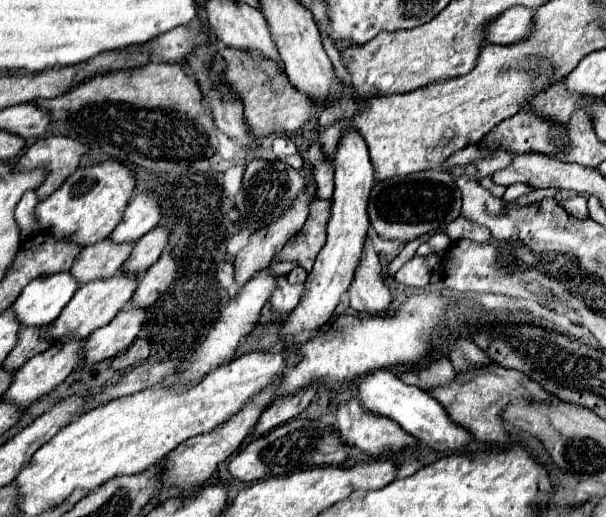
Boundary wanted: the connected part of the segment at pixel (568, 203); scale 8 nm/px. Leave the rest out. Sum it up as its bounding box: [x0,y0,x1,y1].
[561,196,590,220]

